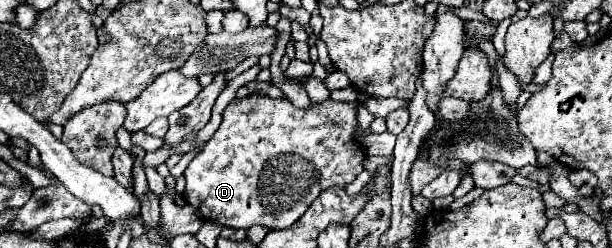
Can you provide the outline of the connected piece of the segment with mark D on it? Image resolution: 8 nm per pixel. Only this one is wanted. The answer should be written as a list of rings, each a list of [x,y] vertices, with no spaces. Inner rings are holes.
[[[249,95],[245,99],[233,99],[227,109],[223,111],[223,121],[221,121],[221,127],[215,131],[215,135],[205,143],[203,151],[189,163],[189,167],[185,169],[183,177],[187,181],[185,185],[185,199],[189,205],[197,207],[199,213],[203,215],[203,219],[211,221],[211,223],[219,223],[223,227],[233,227],[233,229],[249,229],[253,225],[261,225],[261,227],[267,227],[271,231],[275,229],[287,229],[291,227],[305,211],[307,211],[307,205],[311,205],[311,201],[327,187],[347,187],[361,171],[363,171],[363,161],[365,161],[365,151],[363,147],[355,141],[355,131],[359,129],[359,123],[357,123],[357,107],[359,103],[353,101],[353,103],[341,103],[341,101],[333,101],[331,97],[321,101],[321,103],[311,103],[307,109],[299,109],[295,107],[287,97],[281,97],[281,99],[271,99],[267,95]]]

